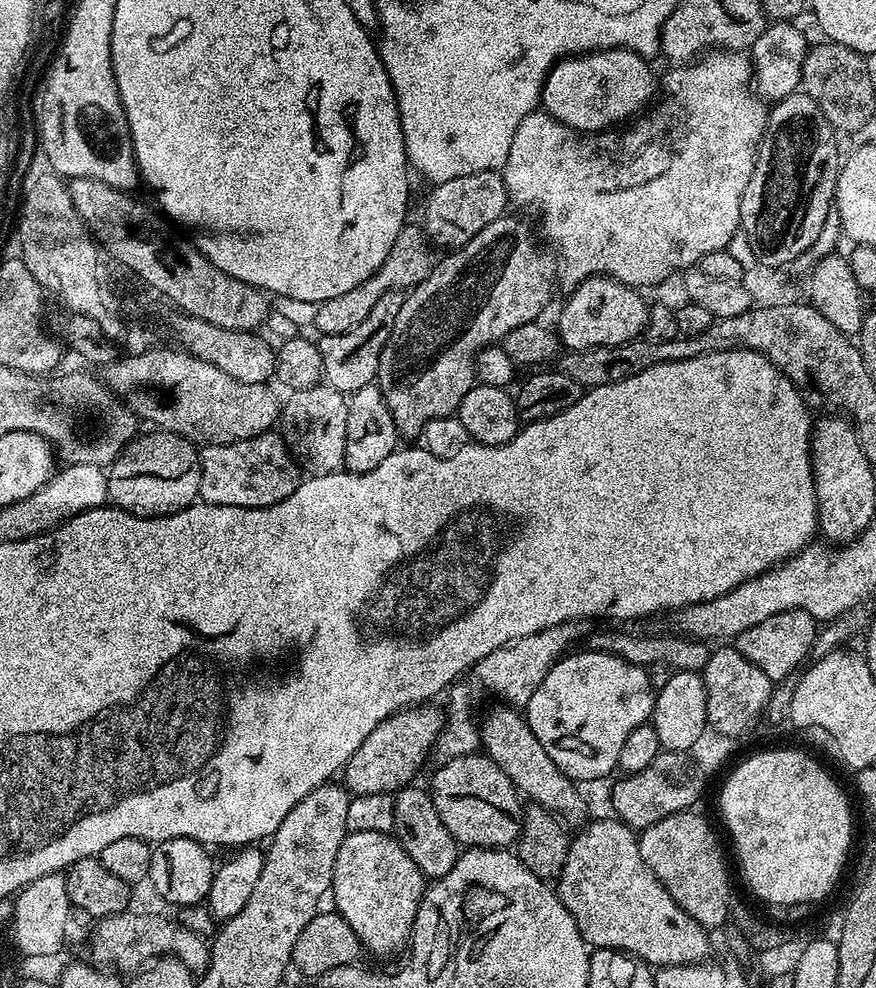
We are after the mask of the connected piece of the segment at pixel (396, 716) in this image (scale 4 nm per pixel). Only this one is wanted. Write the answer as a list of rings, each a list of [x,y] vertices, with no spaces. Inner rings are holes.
[[[421,702],[402,708],[366,734],[366,742],[354,750],[342,769],[342,783],[352,796],[383,792],[392,794],[413,783],[412,775],[423,766],[427,756],[433,755],[446,723],[445,713],[432,706],[431,703]]]

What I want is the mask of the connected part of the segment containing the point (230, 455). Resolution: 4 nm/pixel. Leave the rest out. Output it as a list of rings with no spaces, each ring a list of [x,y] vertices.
[[[269,430],[233,444],[210,444],[199,449],[200,496],[205,504],[243,508],[269,508],[282,502],[302,482],[298,461],[284,444],[284,437]]]

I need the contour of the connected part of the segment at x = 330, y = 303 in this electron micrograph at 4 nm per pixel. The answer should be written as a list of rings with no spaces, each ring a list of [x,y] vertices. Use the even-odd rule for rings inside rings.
[[[412,222],[405,223],[390,254],[386,254],[382,266],[373,276],[366,278],[358,286],[354,286],[354,290],[346,290],[346,294],[338,294],[338,298],[321,300],[319,304],[315,305],[317,333],[320,336],[346,334],[350,330],[354,330],[354,326],[366,322],[366,314],[370,314],[370,310],[374,310],[374,302],[378,302],[378,298],[382,298],[382,294],[408,290],[421,284],[434,267],[432,252],[434,253],[433,245],[424,235],[423,227],[416,225],[415,228]]]

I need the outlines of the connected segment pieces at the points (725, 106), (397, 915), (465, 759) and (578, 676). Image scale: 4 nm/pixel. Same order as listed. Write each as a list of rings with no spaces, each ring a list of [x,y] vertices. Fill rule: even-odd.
[[[712,50],[704,55],[699,57],[701,60],[697,64],[672,66],[672,69],[664,76],[664,84],[668,89],[665,90],[664,97],[657,102],[656,109],[652,113],[649,111],[643,118],[637,119],[635,123],[628,126],[633,126],[633,128],[625,127],[623,129],[625,132],[621,136],[616,133],[619,131],[604,130],[593,138],[591,135],[577,132],[575,128],[566,126],[560,120],[555,120],[549,112],[543,110],[531,112],[526,114],[526,118],[522,118],[514,134],[514,142],[510,142],[510,154],[502,169],[504,185],[508,191],[508,199],[513,205],[529,208],[530,211],[540,215],[544,236],[553,244],[551,247],[558,257],[559,283],[561,285],[564,283],[565,289],[571,290],[592,276],[608,276],[611,280],[617,280],[619,284],[629,284],[632,288],[644,290],[647,284],[656,284],[659,280],[666,279],[671,272],[678,271],[679,273],[681,270],[688,270],[699,265],[700,259],[710,254],[710,250],[727,248],[730,238],[734,238],[734,234],[740,228],[742,194],[746,186],[750,186],[750,178],[756,169],[758,153],[766,140],[770,108],[750,87],[754,80],[754,64],[749,57],[748,60],[744,57],[747,55],[743,51]]]
[[[349,832],[345,836],[334,862],[330,896],[336,899],[335,911],[352,927],[365,953],[392,956],[409,947],[414,918],[425,891],[425,875],[395,835]]]
[[[486,754],[454,756],[439,765],[440,769],[432,776],[430,795],[434,808],[450,834],[460,846],[473,848],[502,848],[515,845],[520,838],[522,827],[522,803],[510,778]]]
[[[583,651],[561,656],[546,678],[542,678],[542,686],[534,690],[526,705],[528,725],[530,730],[534,730],[538,742],[542,742],[542,750],[546,750],[552,761],[576,782],[596,780],[617,767],[618,754],[622,754],[622,745],[630,730],[649,723],[654,703],[654,691],[641,665],[632,664],[614,654]]]

